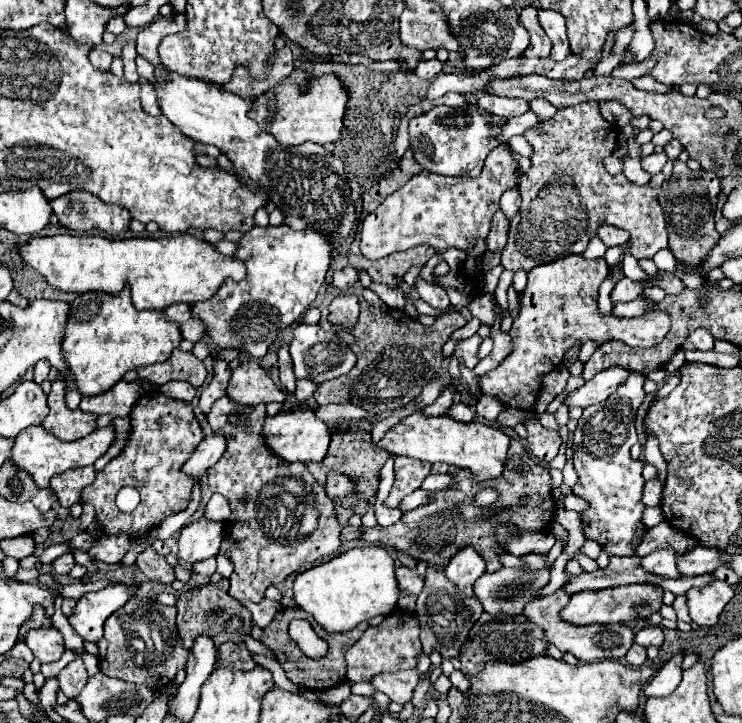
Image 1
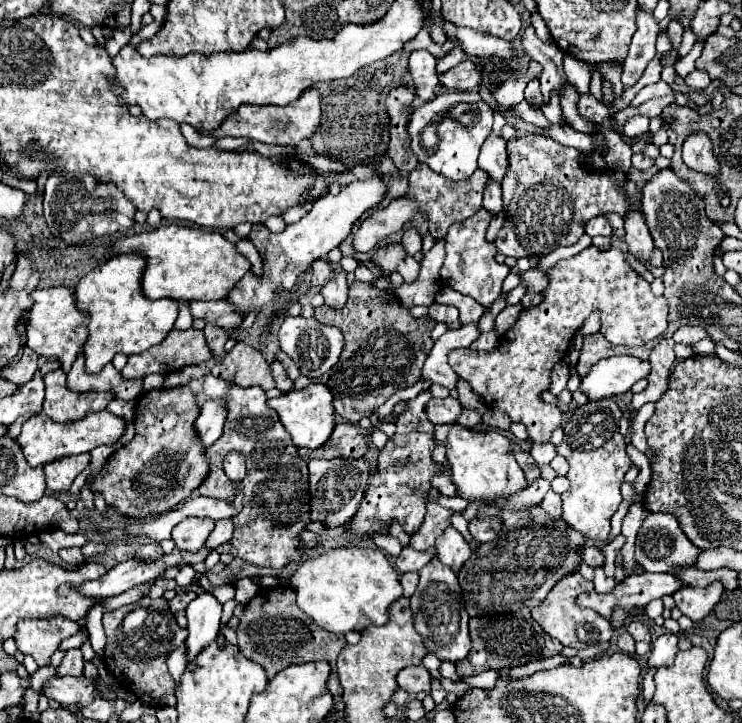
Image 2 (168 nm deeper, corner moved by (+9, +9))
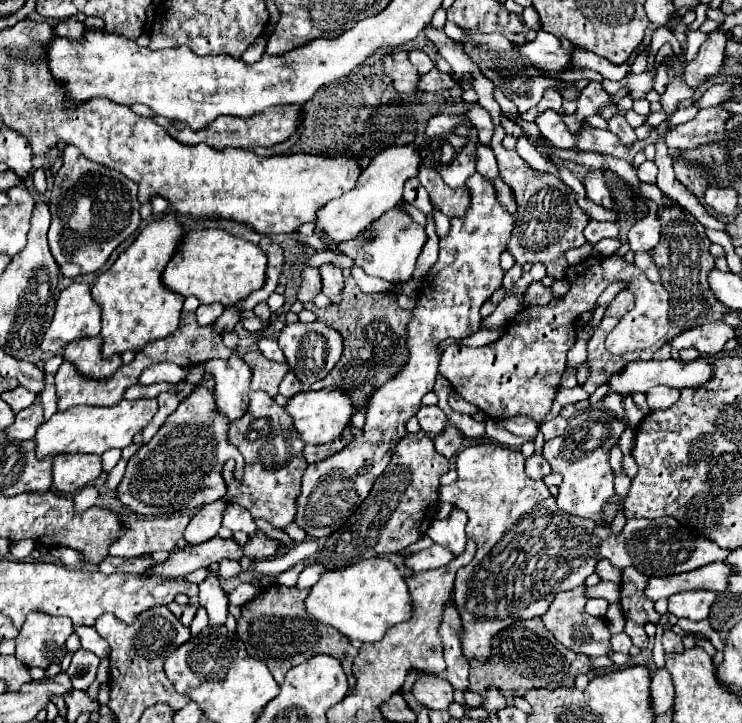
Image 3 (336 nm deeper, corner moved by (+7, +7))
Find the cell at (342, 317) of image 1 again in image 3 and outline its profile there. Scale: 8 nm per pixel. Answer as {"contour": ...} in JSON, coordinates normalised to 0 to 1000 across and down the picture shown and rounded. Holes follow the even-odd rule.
{"contour":[[[434,365],[431,379],[434,379],[434,404],[445,412],[445,418],[450,418],[450,420],[458,418],[461,401],[464,401],[461,371],[447,368],[447,365]]]}

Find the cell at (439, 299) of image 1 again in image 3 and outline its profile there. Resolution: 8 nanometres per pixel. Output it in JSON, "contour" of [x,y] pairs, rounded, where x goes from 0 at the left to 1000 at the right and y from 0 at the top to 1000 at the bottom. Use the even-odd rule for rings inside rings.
{"contour":[[[528,288],[526,293],[512,299],[512,304],[501,307],[496,313],[493,324],[485,324],[477,332],[456,337],[456,343],[466,354],[472,354],[485,371],[491,371],[493,379],[518,385],[518,387],[523,387],[528,393],[542,393],[542,390],[555,385],[558,365],[561,365],[561,357],[563,357],[571,335],[574,335],[571,313],[561,310],[544,290]]]}

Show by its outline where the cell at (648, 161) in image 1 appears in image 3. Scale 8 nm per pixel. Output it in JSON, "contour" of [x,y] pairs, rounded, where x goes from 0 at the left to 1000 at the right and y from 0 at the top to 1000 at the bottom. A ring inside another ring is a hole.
{"contour":[[[871,221],[868,227],[860,230],[860,246],[863,246],[865,252],[881,254],[881,252],[884,252],[884,241],[887,241],[887,232],[884,232],[881,224],[873,224],[873,221]]]}

